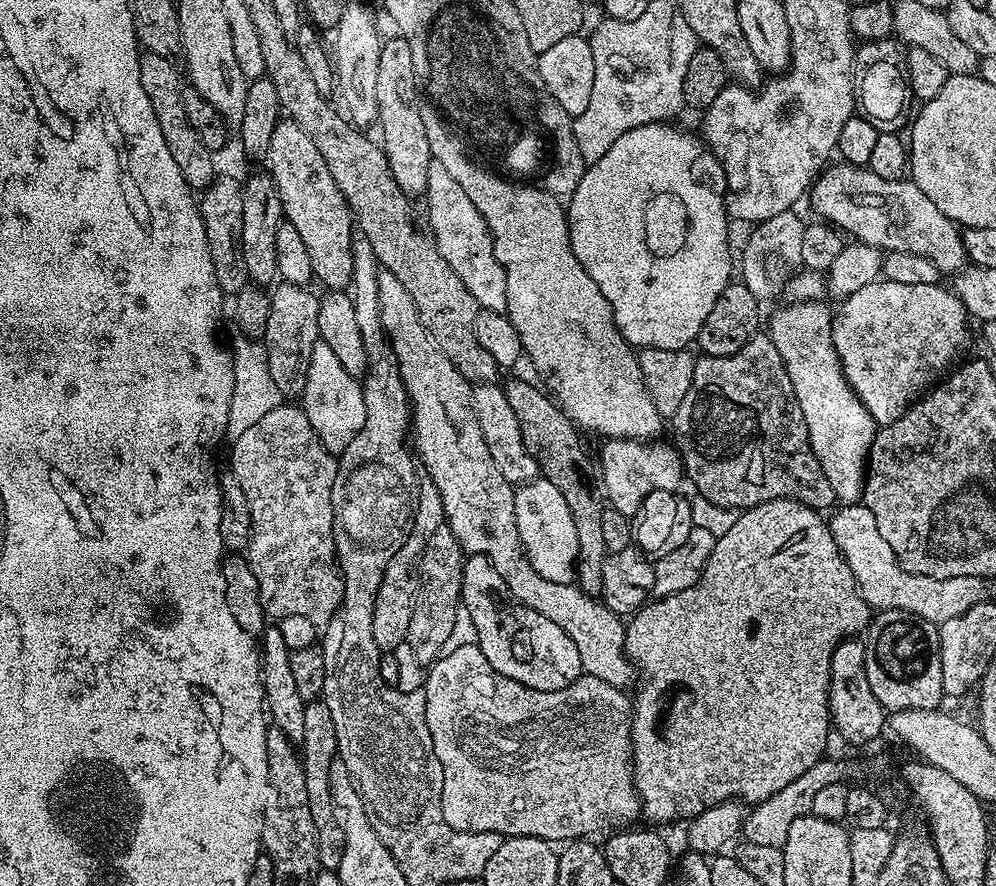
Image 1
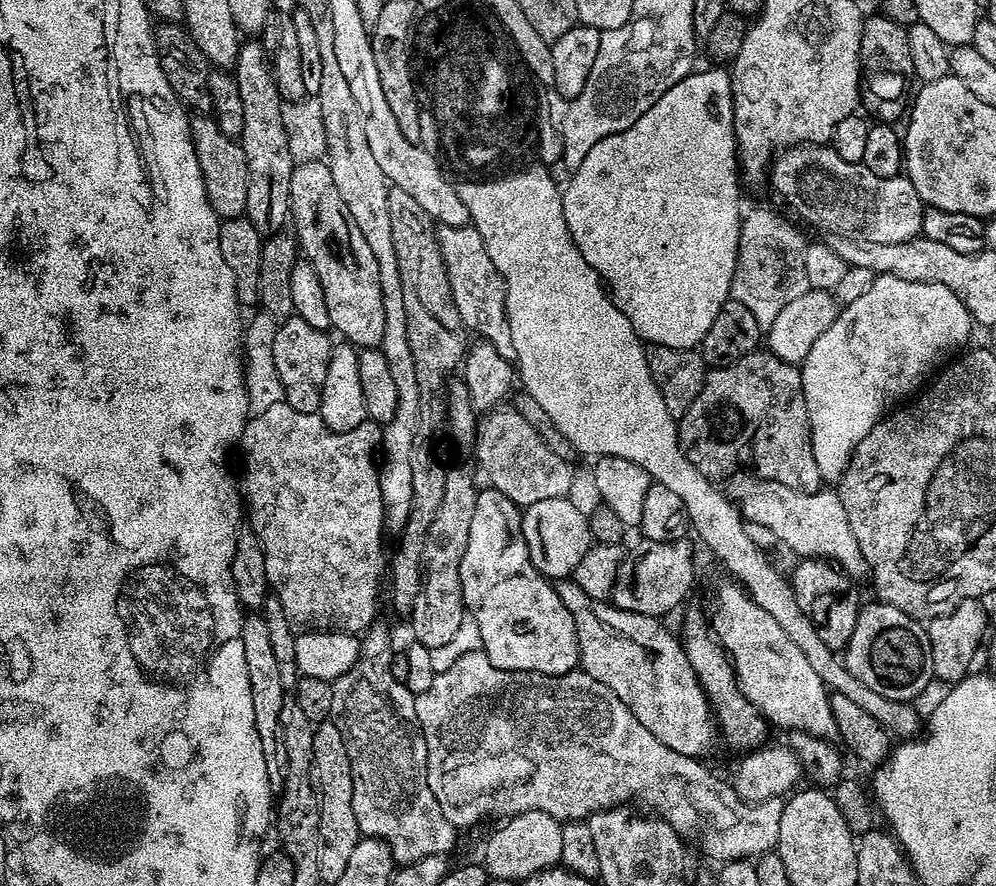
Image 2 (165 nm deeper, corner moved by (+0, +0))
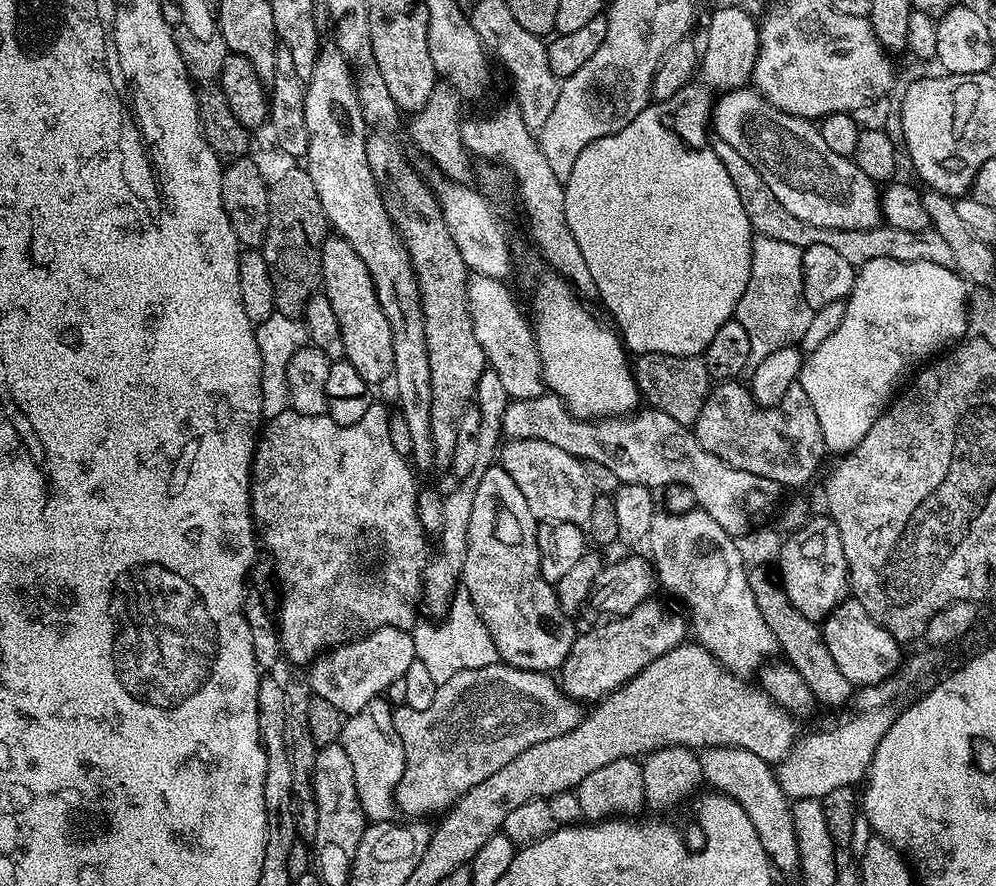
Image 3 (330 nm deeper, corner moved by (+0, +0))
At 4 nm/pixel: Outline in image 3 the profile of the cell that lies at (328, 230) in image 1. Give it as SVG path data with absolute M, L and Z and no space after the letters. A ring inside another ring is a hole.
M335 234L329 235L322 246L322 295L330 298L330 307L338 318L338 326L342 326L344 359L354 366L354 370L358 370L358 374L362 374L368 384L379 386L383 380L391 381L394 346L390 322L378 302L366 262L354 254L354 246L350 246L350 242Z

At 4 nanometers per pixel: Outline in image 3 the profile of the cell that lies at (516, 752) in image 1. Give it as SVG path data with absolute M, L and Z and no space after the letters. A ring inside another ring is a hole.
M497 662L490 666L482 666L478 670L462 670L458 674L454 674L454 678L450 678L437 687L434 703L426 706L426 710L414 710L407 706L400 706L392 713L396 737L404 747L404 773L396 787L397 809L401 813L405 812L408 815L405 817L408 818L424 818L427 812L443 813L451 808L461 796L465 796L471 788L478 786L478 782L486 782L486 778L490 778L490 774L502 770L502 766L508 765L509 762L514 762L514 758L518 758L518 754L522 754L522 750L530 750L530 746L538 746L538 742L546 742L546 738L558 738L558 734L566 734L570 730L574 730L574 726L578 726L582 719L580 708L581 705L568 696L547 672L531 672L525 668L516 668L513 664Z

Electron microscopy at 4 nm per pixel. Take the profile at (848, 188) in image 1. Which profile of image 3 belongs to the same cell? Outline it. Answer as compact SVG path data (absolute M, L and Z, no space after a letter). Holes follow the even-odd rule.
M745 86L723 93L713 103L710 124L714 132L716 128L715 135L719 139L734 146L740 157L750 162L754 170L758 170L758 174L762 174L762 182L770 186L776 201L786 206L786 210L790 210L790 214L794 214L794 218L798 218L803 224L834 230L866 230L881 223L881 193L878 191L877 181L862 174L855 160L842 154L834 154L834 150L830 150L826 142L822 142L822 134L813 121L778 110L770 102L766 102L766 98L762 98L755 88Z

